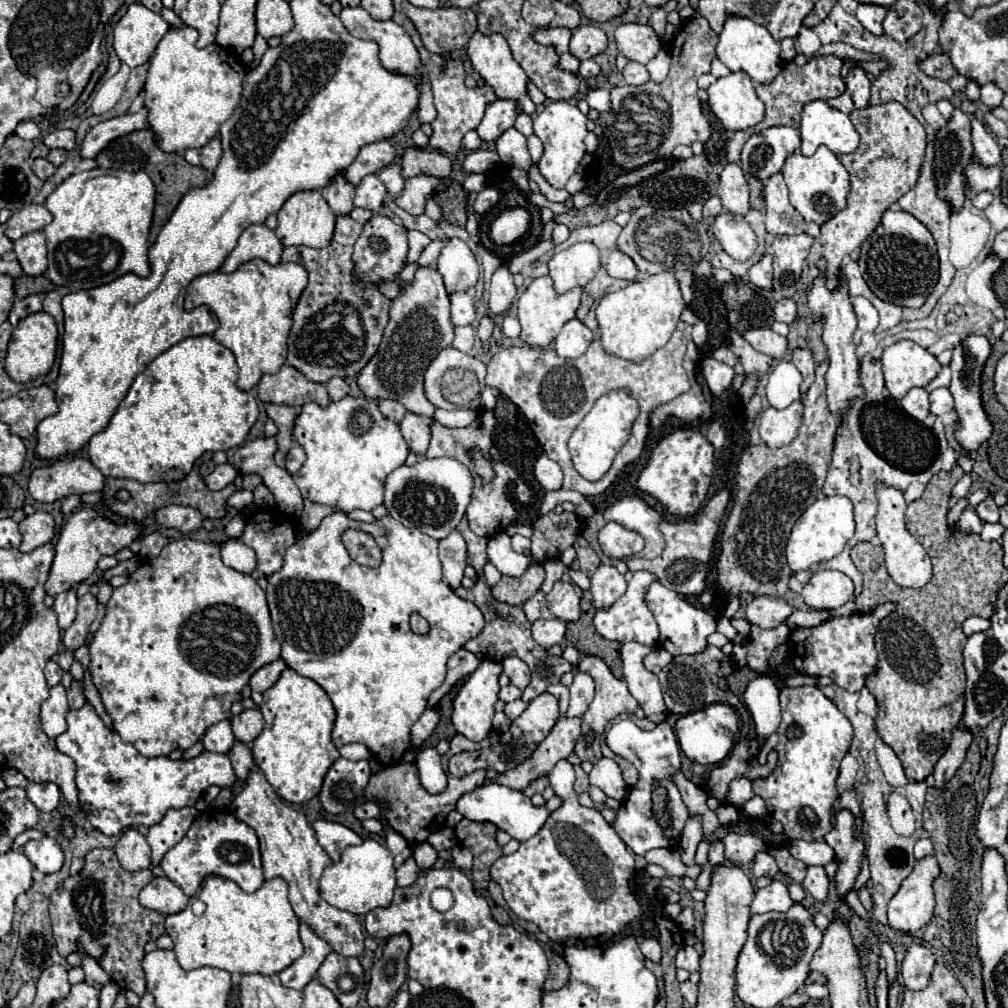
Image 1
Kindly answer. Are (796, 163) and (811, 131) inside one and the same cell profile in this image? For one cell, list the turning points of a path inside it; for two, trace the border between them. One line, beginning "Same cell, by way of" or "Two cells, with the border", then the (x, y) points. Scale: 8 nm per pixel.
Two cells, with the border (800, 149), (803, 156), (811, 157), (815, 154), (817, 148), (823, 145), (827, 146), (838, 157)

